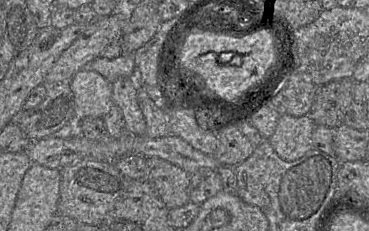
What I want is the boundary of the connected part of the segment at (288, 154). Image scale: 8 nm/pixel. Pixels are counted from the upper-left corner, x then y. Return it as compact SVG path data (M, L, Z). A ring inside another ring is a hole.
M281 114L269 143L285 161L294 161L304 156L312 148L312 132L315 123L308 116L294 117Z

